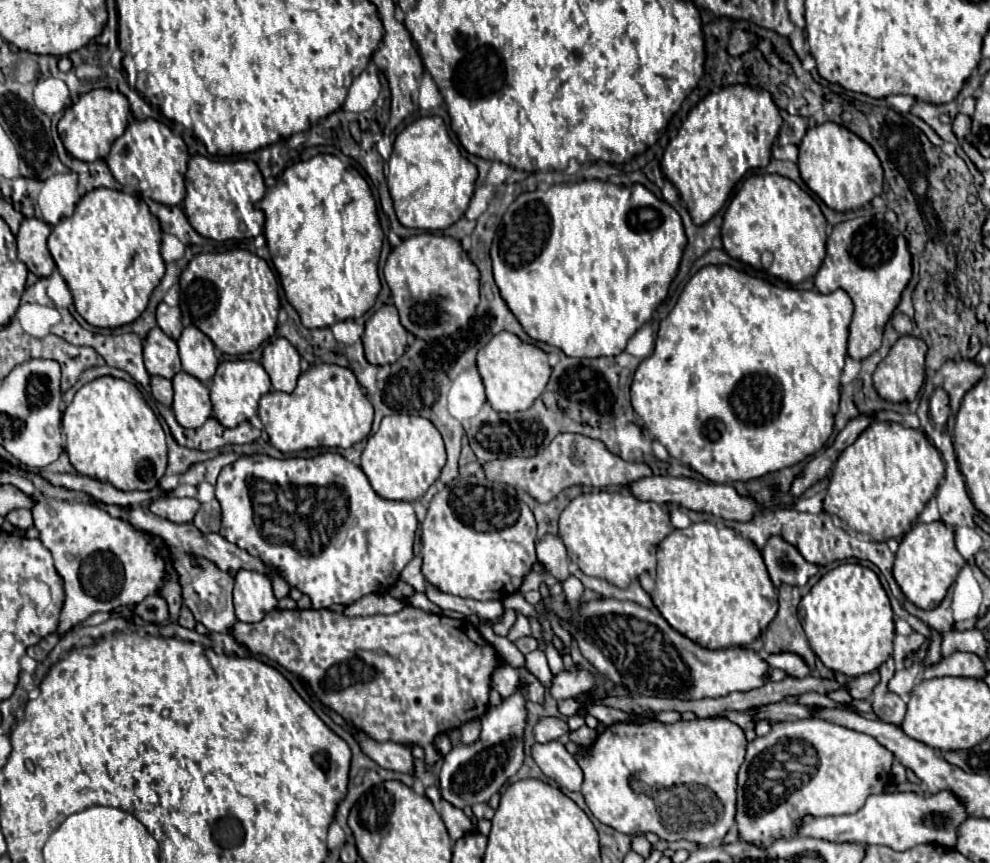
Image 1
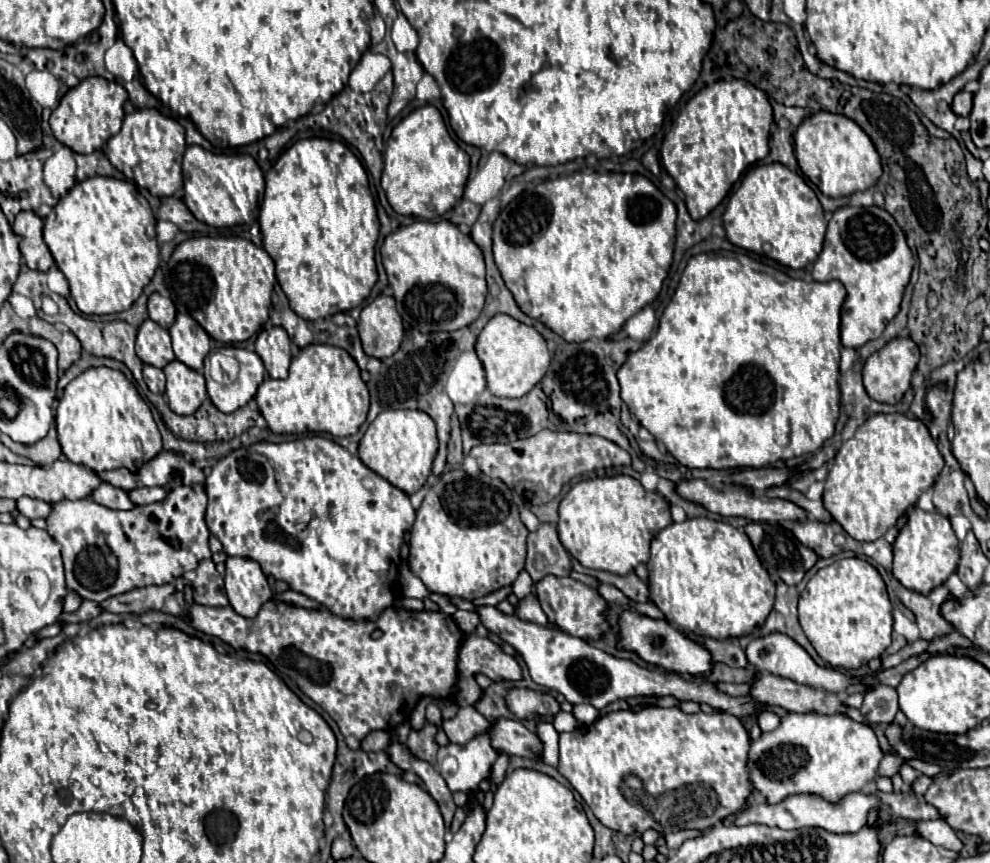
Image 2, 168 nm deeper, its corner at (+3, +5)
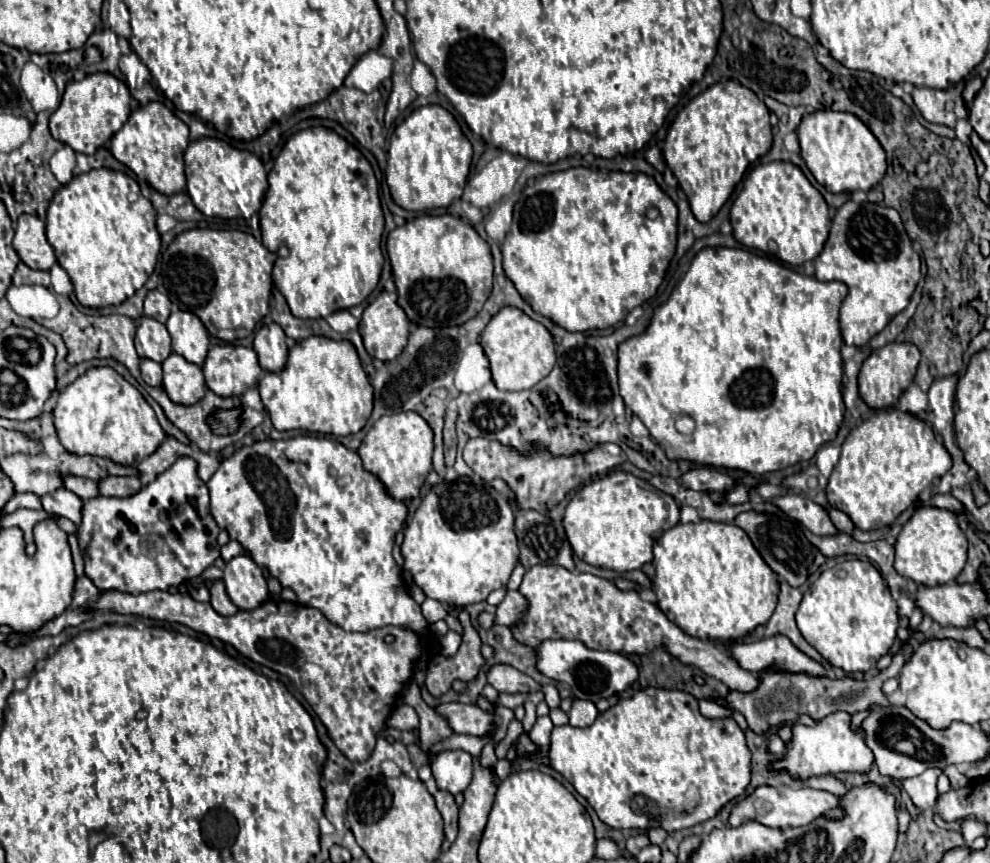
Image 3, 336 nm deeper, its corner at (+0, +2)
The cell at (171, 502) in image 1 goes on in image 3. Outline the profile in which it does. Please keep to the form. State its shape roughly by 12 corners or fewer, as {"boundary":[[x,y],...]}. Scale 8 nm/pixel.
{"boundary":[[139,476],[105,478],[103,496],[127,498],[145,488]]}

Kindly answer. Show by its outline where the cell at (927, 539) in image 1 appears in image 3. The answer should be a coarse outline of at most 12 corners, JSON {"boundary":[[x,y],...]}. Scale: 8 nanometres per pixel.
{"boundary":[[919,508],[895,542],[895,570],[953,582],[967,538],[949,510]]}

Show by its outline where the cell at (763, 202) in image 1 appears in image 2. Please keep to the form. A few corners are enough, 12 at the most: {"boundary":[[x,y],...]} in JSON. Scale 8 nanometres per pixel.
{"boundary":[[782,163],[748,169],[722,219],[730,243],[814,263],[824,209]]}

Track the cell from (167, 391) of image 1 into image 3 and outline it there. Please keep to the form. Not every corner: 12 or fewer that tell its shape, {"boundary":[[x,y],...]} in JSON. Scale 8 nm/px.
{"boundary":[[141,360],[141,376],[149,386],[161,386],[161,364]]}

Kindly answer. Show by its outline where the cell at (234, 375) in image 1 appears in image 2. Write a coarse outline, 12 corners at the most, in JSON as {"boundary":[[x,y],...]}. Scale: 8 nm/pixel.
{"boundary":[[224,347],[240,363],[238,379],[214,383],[208,361],[208,395],[222,413],[236,411],[254,397],[266,369],[254,351]]}

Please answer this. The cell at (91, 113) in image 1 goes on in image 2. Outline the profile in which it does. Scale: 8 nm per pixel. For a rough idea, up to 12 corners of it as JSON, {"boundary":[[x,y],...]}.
{"boundary":[[86,77],[50,115],[54,137],[88,155],[120,131],[126,89]]}

